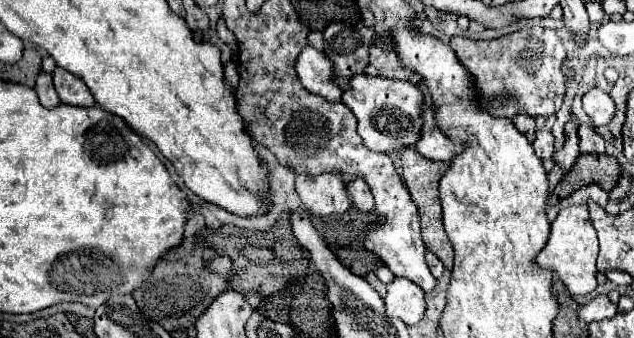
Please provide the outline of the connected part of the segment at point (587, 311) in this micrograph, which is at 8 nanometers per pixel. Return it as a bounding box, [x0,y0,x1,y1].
[580,294,618,322]

